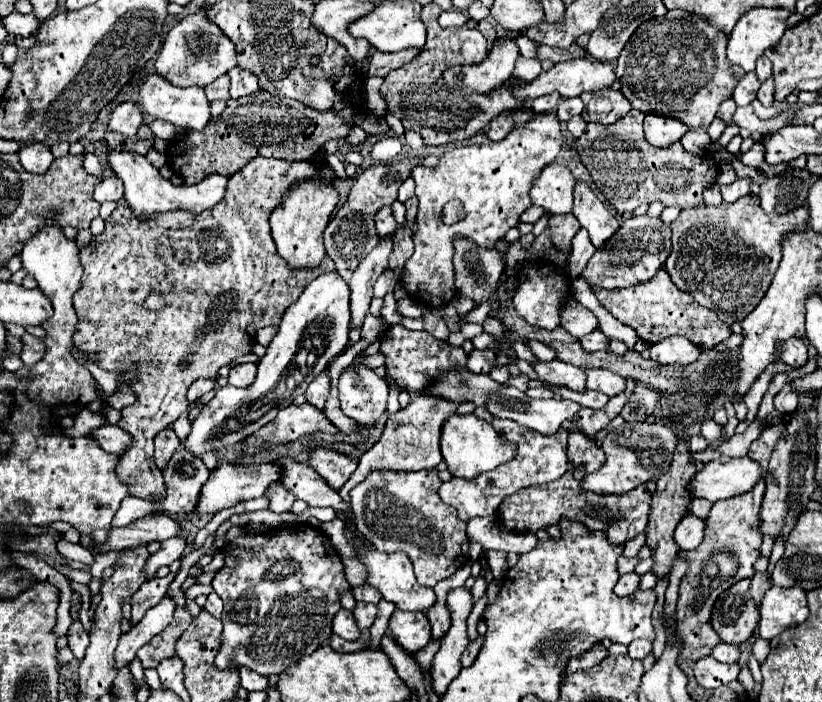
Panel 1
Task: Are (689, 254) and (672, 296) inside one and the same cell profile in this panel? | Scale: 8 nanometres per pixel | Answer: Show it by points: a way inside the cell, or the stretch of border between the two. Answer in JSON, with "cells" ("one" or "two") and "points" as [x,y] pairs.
{"cells":"two","points":[[664,267],[677,288],[688,292],[697,301],[697,304],[716,312],[717,316],[725,324],[731,326]]}

